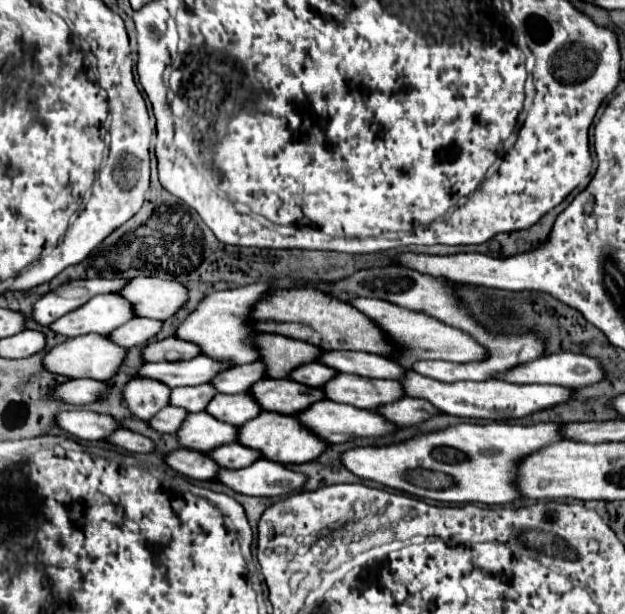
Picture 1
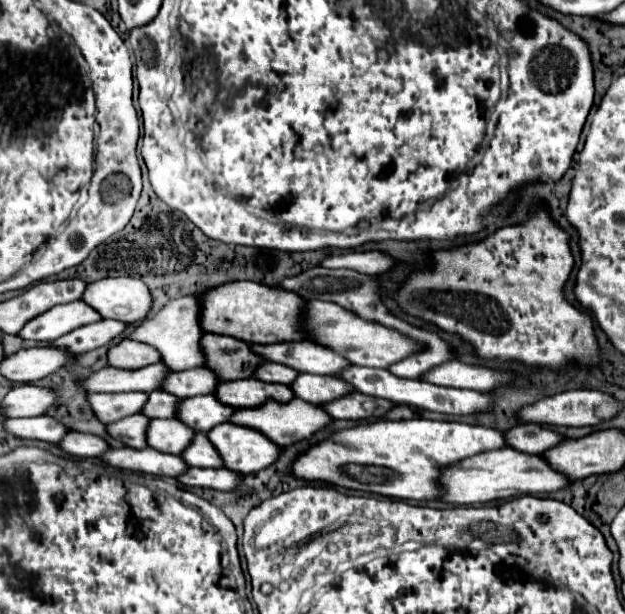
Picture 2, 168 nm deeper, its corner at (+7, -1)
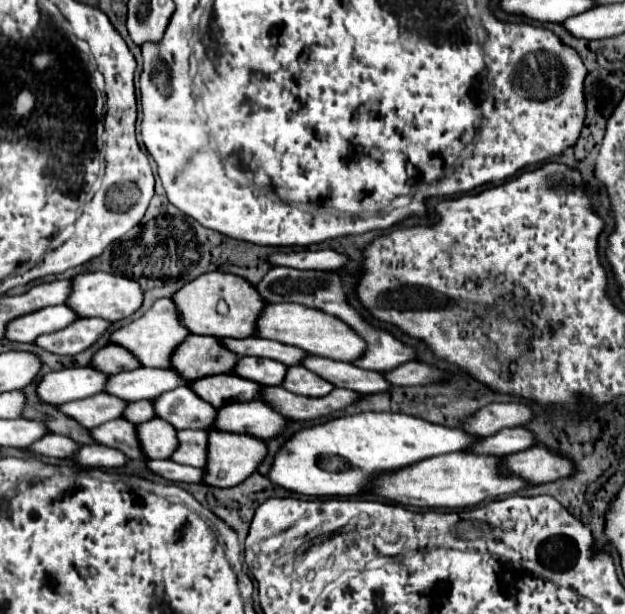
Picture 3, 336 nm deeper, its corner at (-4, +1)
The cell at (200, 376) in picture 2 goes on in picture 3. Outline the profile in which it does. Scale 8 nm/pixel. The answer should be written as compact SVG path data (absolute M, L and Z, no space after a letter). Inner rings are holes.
M138 367L134 371L126 371L110 377L104 391L124 401L140 401L140 399L160 397L162 393L182 385L190 387L190 381L186 381L186 377L176 373L176 369Z

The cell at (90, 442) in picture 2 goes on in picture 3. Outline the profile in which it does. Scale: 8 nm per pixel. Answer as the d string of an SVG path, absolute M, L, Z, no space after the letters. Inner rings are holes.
M50 433L50 435L44 435L40 441L36 441L34 445L30 445L30 451L38 453L38 455L46 455L46 457L68 459L74 453L78 453L78 447L80 445L74 445L74 441L70 441L70 437Z

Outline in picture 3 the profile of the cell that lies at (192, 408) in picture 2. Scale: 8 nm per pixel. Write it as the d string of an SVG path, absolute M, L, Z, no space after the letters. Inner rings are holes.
M180 387L170 393L154 399L158 417L172 423L176 429L214 429L214 407L208 401L202 401L190 387Z

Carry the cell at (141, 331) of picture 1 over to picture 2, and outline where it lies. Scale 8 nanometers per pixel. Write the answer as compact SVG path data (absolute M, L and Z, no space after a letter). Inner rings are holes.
M101 319L95 323L89 323L85 327L79 327L55 341L51 341L51 347L63 349L71 355L81 355L91 349L97 349L101 345L107 345L113 341L117 335L125 331L125 325L115 321L115 319Z

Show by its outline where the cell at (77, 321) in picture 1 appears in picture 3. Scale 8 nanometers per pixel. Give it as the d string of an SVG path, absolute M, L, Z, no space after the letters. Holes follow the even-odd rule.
M54 305L50 309L34 311L14 319L6 329L6 339L20 343L34 343L40 335L64 329L76 319L78 315L68 305Z

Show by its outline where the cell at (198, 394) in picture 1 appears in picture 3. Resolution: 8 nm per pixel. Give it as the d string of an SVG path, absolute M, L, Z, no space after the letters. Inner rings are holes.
M134 401L126 407L124 411L124 417L132 423L144 423L144 421L150 421L154 419L154 403L152 401Z

